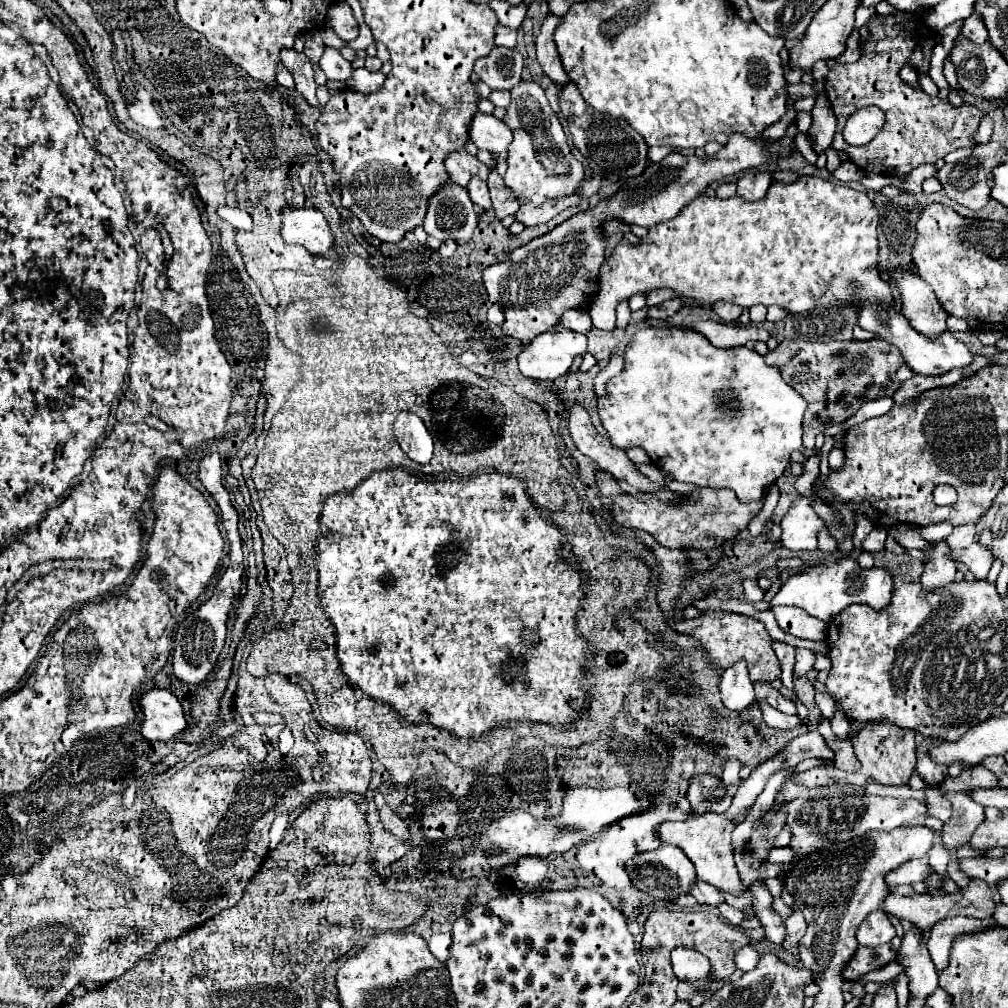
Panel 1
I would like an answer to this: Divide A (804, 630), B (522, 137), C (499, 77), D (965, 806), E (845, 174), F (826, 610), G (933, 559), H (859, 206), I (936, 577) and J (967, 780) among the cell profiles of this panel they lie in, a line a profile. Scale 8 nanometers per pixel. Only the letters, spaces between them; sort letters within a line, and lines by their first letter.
A
B
C
D
E
F
G I
H
J

